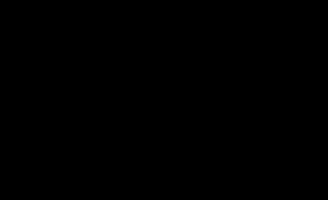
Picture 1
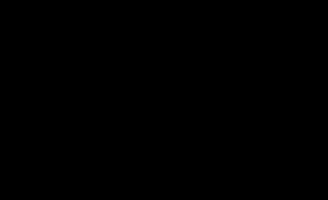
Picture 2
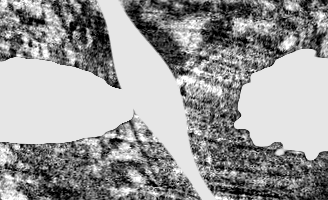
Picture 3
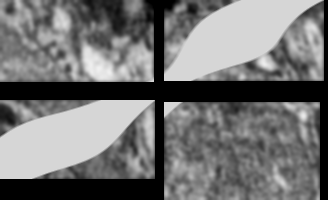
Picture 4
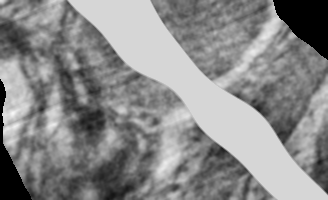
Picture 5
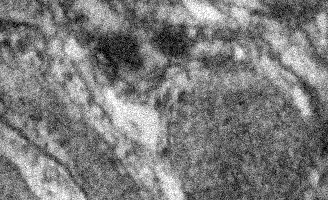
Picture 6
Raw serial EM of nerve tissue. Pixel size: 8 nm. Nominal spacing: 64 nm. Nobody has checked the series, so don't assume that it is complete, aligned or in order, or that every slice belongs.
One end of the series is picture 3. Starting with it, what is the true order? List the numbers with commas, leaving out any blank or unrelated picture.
3, 4, 5, 6

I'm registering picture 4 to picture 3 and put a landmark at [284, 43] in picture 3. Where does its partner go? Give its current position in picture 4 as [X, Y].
[273, 67]

